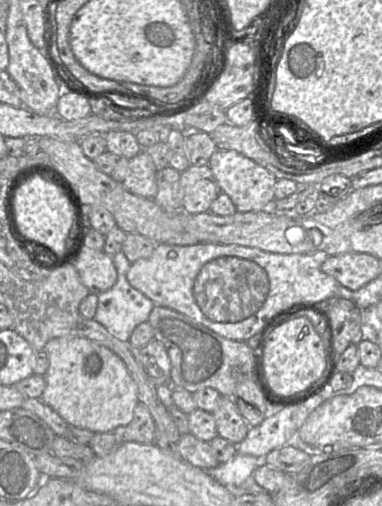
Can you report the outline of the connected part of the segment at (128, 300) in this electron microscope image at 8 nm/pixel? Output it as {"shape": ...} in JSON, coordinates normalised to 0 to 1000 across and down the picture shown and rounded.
{"shape":[[[319,496],[304,500],[293,508],[293,516],[306,536],[306,555],[293,569],[257,583],[251,621],[243,630],[272,644],[306,670],[338,674],[353,646],[387,634],[393,617],[406,601],[338,561],[330,543],[343,520],[327,502]]]}

